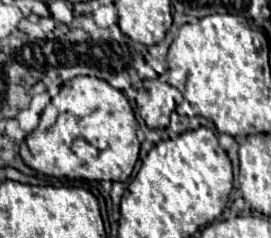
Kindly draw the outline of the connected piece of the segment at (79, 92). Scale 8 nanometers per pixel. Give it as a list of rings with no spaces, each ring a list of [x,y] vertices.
[[[75,77],[67,81],[61,91],[51,99],[51,103],[41,113],[41,121],[33,133],[21,143],[21,159],[35,171],[49,177],[69,177],[85,181],[127,181],[139,159],[141,143],[135,135],[137,121],[127,97],[113,89],[107,81],[97,77]]]

